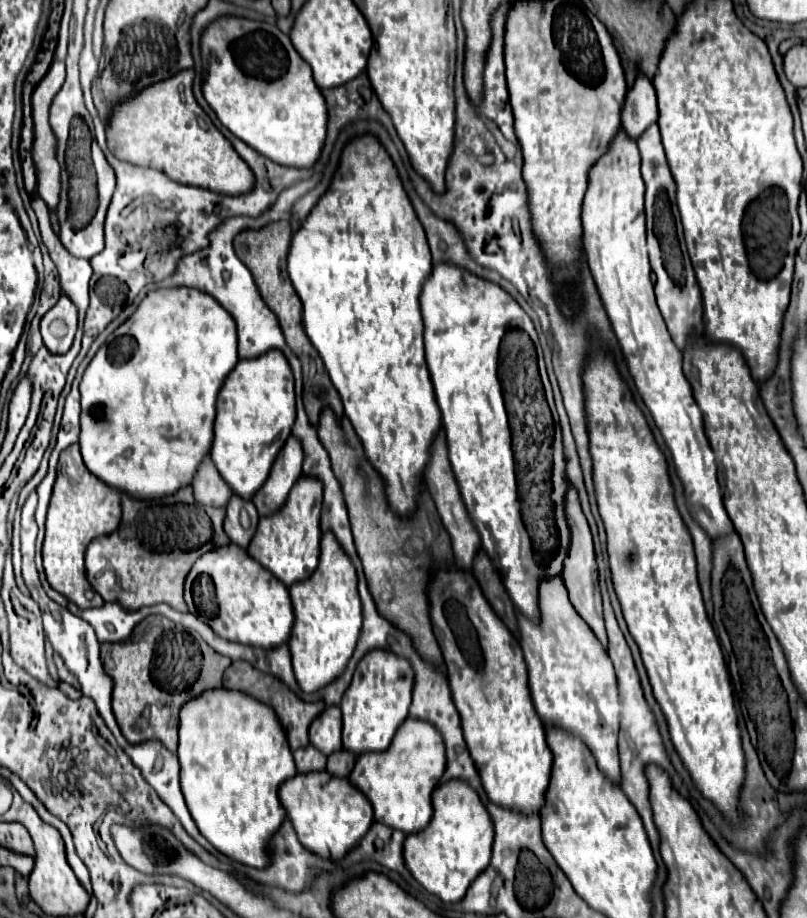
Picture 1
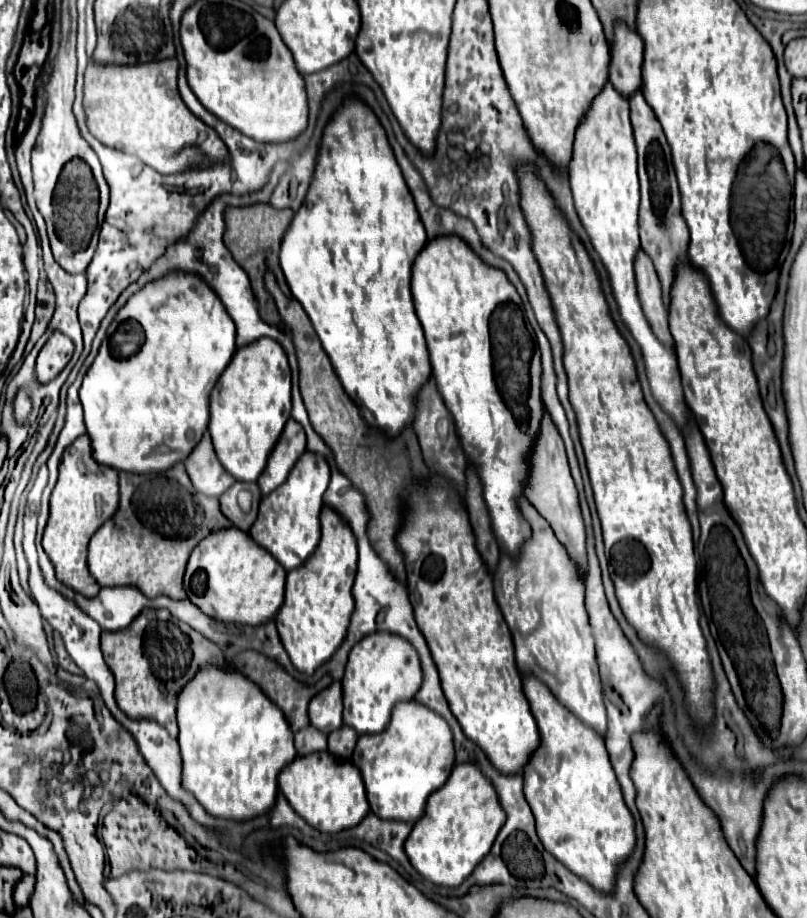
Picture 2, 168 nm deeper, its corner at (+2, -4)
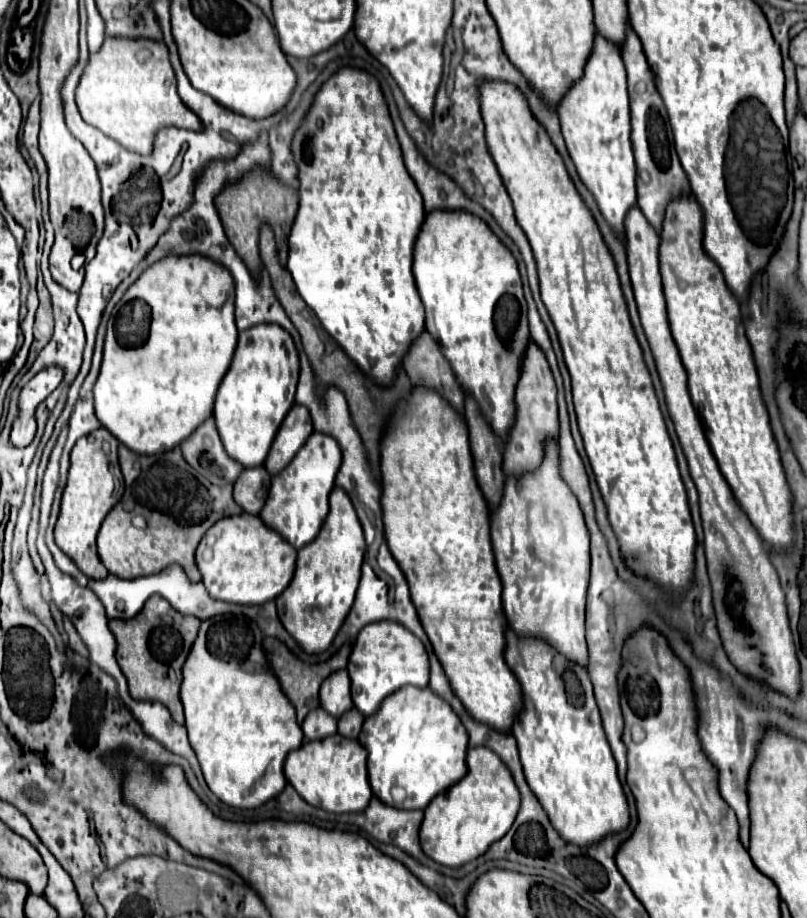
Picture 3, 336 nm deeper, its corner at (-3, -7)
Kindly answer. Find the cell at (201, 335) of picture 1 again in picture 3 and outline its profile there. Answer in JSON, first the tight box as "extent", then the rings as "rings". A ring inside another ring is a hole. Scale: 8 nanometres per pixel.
{"extent":[94,254,236,454],"rings":[[[194,254],[154,262],[126,290],[108,322],[102,370],[94,386],[100,424],[134,452],[154,454],[172,450],[212,414],[216,390],[230,366],[236,342],[234,280],[224,266]]]}

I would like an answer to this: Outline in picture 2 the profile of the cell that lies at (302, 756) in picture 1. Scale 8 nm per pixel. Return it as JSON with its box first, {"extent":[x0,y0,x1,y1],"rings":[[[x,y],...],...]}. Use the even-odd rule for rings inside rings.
{"extent":[295,725,327,757],"rings":[[[309,725],[295,735],[295,749],[301,757],[311,753],[323,753],[327,751],[327,737]]]}

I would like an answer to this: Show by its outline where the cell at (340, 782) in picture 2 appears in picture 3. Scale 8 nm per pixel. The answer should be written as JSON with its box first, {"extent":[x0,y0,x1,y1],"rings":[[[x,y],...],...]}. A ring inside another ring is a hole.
{"extent":[284,734,372,812],"rings":[[[340,734],[322,738],[322,742],[304,742],[298,750],[292,750],[284,762],[284,776],[308,804],[328,812],[362,812],[372,798],[366,774],[366,750],[358,740],[340,740]]]}

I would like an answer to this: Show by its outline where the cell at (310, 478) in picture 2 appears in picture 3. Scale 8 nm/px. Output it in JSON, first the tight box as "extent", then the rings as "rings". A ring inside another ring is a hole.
{"extent":[260,430,342,548],"rings":[[[314,430],[292,462],[282,472],[272,476],[270,494],[260,510],[260,518],[266,522],[266,526],[280,532],[294,548],[302,548],[318,536],[328,514],[328,494],[334,488],[340,460],[342,456],[338,442],[332,436]]]}

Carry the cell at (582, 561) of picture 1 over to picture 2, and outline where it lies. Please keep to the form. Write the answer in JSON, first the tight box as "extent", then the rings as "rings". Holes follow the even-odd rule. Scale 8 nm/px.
{"extent":[525,413,587,579],"rings":[[[545,413],[545,419],[543,419],[541,437],[537,439],[537,445],[535,445],[535,451],[533,451],[531,477],[529,477],[529,483],[527,483],[527,489],[525,489],[525,497],[529,497],[531,505],[553,527],[553,533],[557,535],[557,539],[565,547],[567,555],[575,563],[577,575],[581,579],[585,579],[587,577],[585,523],[583,523],[583,517],[581,517],[581,507],[579,507],[579,499],[577,499],[577,487],[575,487],[571,471],[569,471],[563,441],[561,441],[561,437],[559,437],[559,433],[557,433],[557,429],[551,423],[547,413]]]}

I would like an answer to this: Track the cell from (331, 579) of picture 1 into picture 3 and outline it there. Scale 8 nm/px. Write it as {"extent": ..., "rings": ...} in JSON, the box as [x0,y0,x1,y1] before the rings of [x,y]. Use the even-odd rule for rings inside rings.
{"extent":[276,486,364,654],"rings":[[[336,486],[330,492],[330,512],[322,524],[322,532],[314,542],[310,542],[310,546],[302,546],[302,550],[298,550],[294,578],[276,598],[278,616],[284,628],[308,654],[324,652],[348,616],[358,588],[364,554],[364,532],[354,504],[350,502],[346,490]]]}

